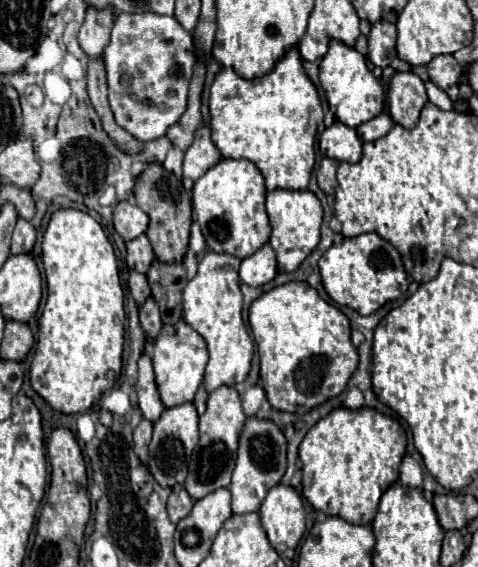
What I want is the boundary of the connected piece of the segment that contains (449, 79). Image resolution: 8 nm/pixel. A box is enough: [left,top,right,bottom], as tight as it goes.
[428,55,462,89]

